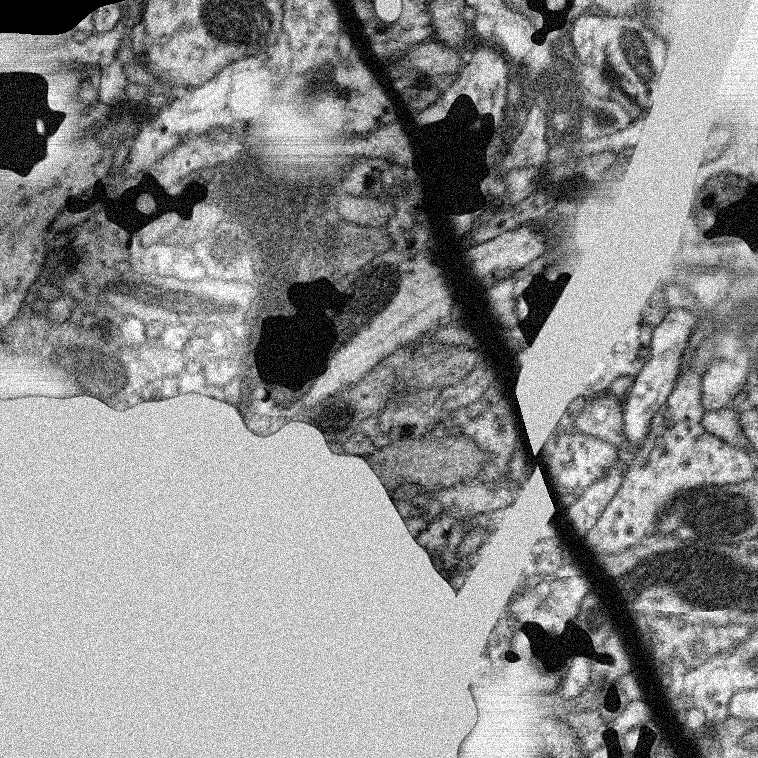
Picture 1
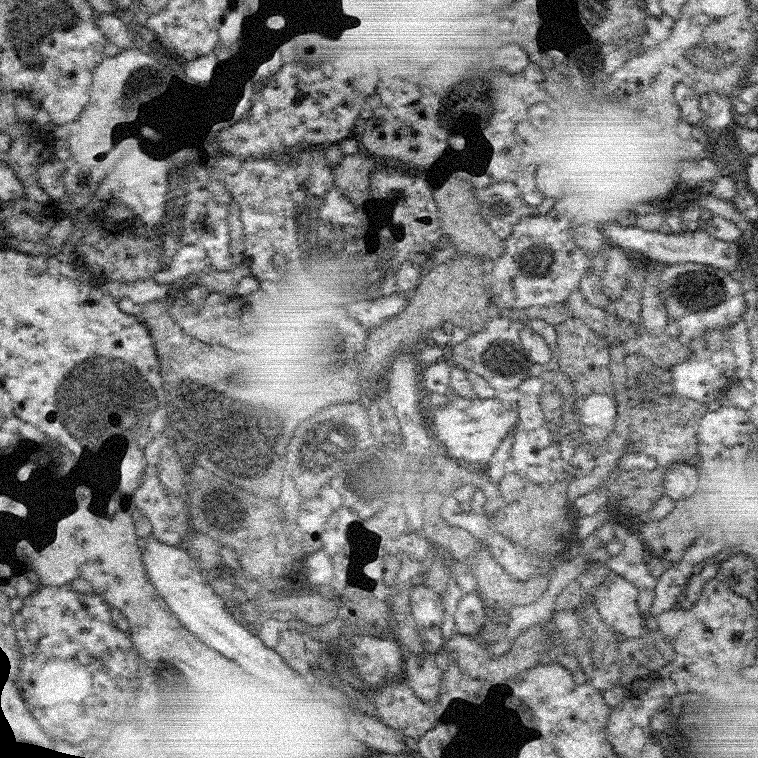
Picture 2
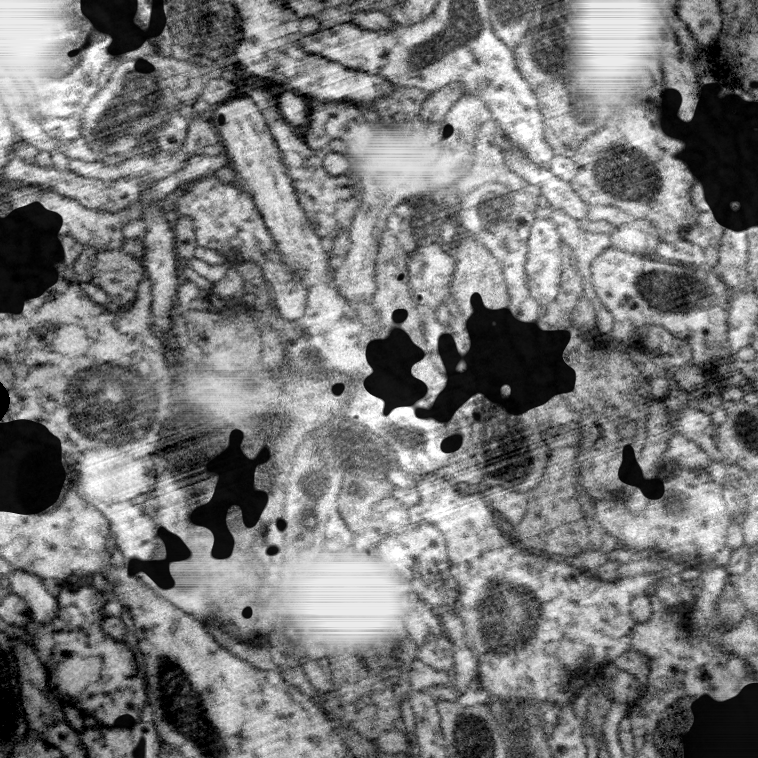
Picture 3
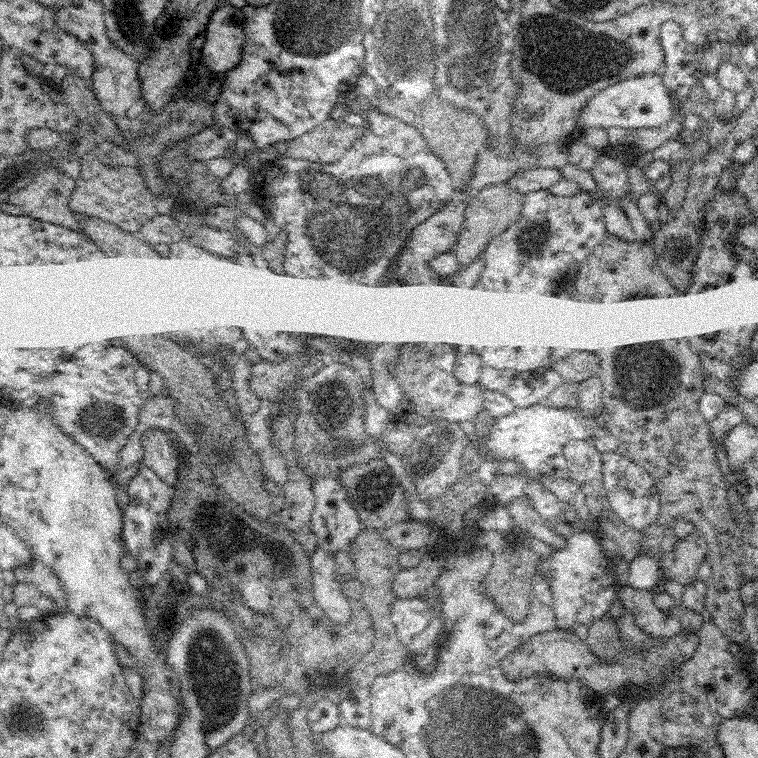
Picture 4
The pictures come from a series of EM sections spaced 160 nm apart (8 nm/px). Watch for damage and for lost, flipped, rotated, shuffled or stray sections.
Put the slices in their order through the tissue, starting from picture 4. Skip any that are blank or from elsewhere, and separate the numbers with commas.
4, 2, 3, 1

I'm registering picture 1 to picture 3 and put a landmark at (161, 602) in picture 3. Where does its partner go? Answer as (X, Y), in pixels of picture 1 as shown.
(117, 154)

